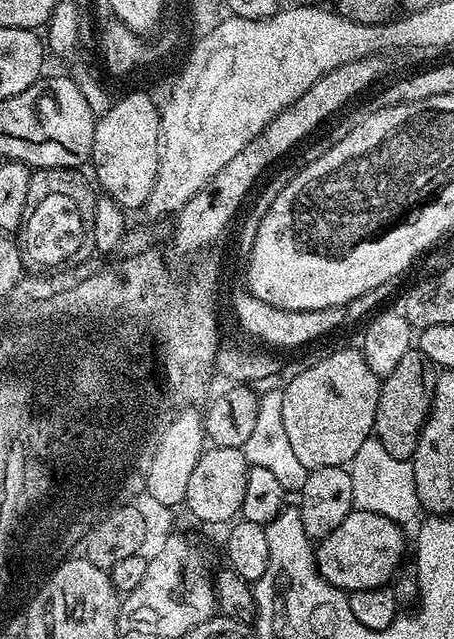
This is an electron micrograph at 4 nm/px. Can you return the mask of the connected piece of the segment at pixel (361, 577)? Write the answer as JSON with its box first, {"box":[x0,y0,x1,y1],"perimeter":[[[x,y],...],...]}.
{"box":[315,509,408,591],"perimeter":[[[355,509],[343,520],[341,527],[322,538],[315,549],[315,565],[331,585],[344,591],[384,588],[404,564],[399,549],[408,548],[404,531],[396,521],[373,511]]]}

